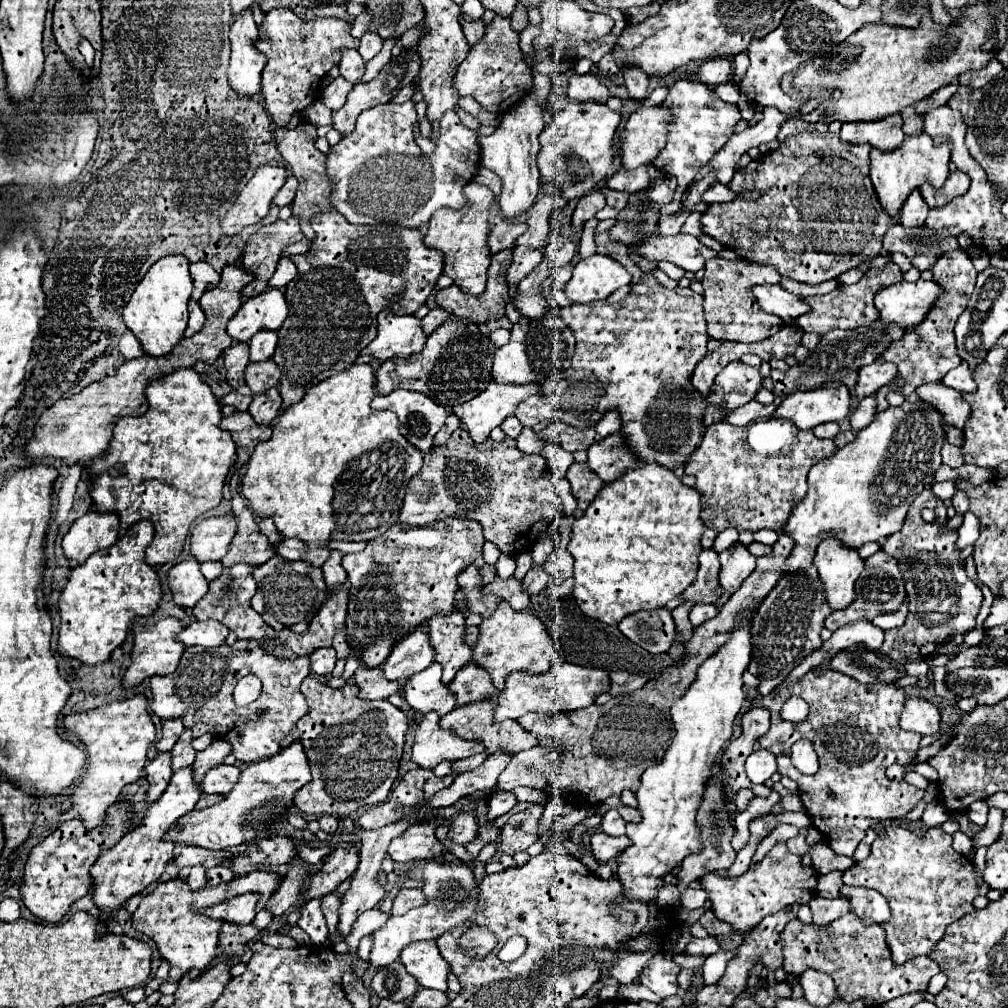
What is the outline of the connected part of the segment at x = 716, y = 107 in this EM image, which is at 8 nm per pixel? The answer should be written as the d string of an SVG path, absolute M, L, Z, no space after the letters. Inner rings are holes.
M677 80L663 102L675 112L673 122L669 124L669 138L665 150L653 160L653 166L669 176L675 176L679 186L675 200L681 198L687 184L695 178L695 174L719 152L725 142L733 136L735 124L741 120L737 104L727 104L719 96L711 94L709 86L695 80Z

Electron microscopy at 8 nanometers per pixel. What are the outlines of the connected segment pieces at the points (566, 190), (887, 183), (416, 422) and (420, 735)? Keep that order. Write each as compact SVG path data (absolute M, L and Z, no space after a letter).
M569 102L555 114L553 122L541 132L541 150L537 164L541 170L541 186L547 194L561 194L567 200L581 198L607 180L615 158L615 132L621 124L621 114L607 108L603 102Z
M921 132L919 136L905 136L905 140L901 142L901 148L895 148L893 152L881 152L877 148L871 150L871 182L877 190L877 196L883 204L883 208L887 212L899 214L903 202L907 200L907 196L919 188L923 182L933 182L935 186L943 186L943 182L949 176L949 156L951 156L951 148L949 144L933 144L933 138L925 132Z
M393 390L387 396L375 394L371 408L393 410L399 416L401 434L421 452L429 452L433 448L433 436L447 418L447 412L441 404L435 404L423 392L409 390Z
M427 712L415 732L411 760L421 768L433 768L441 760L461 760L483 752L481 740L461 740L453 732L443 730L435 712Z

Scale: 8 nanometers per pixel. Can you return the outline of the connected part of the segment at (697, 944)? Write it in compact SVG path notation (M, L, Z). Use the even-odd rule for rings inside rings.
M713 936L693 938L685 948L687 956L709 956L709 954L715 954L715 952L719 952L719 942Z

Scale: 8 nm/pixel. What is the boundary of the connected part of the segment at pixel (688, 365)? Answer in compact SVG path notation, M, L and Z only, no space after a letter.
M647 272L641 276L639 284L631 288L631 294L619 304L607 304L605 300L601 300L593 304L573 304L561 308L559 314L567 328L573 330L577 340L573 362L567 370L551 376L537 394L523 400L517 406L515 416L521 420L523 426L535 426L541 420L551 420L565 422L575 428L585 428L593 426L607 410L617 408L623 420L621 432L627 436L627 444L635 454L639 454L645 462L657 462L671 470L679 464L685 464L687 456L703 438L705 408L709 404L723 404L727 412L731 412L753 400L757 390L761 388L759 370L745 366L741 361L729 363L720 372L718 382L714 382L709 396L701 396L691 388L689 378L695 364L701 360L701 356L705 356L705 344L709 340L703 301L703 296L695 294L690 287L677 286L669 290L655 280L653 272Z

